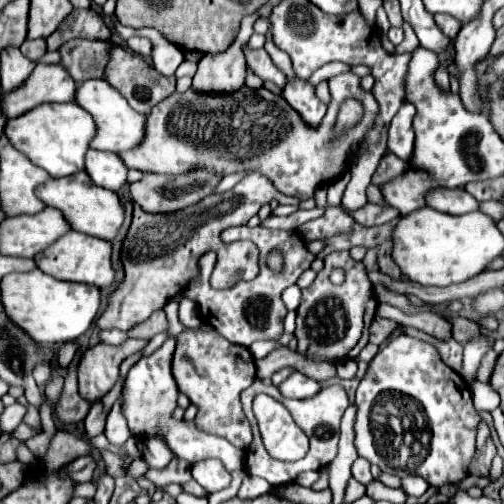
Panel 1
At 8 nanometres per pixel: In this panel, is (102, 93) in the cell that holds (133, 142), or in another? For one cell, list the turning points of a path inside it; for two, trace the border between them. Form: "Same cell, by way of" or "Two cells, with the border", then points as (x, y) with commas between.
Same cell, by way of (112, 119)

